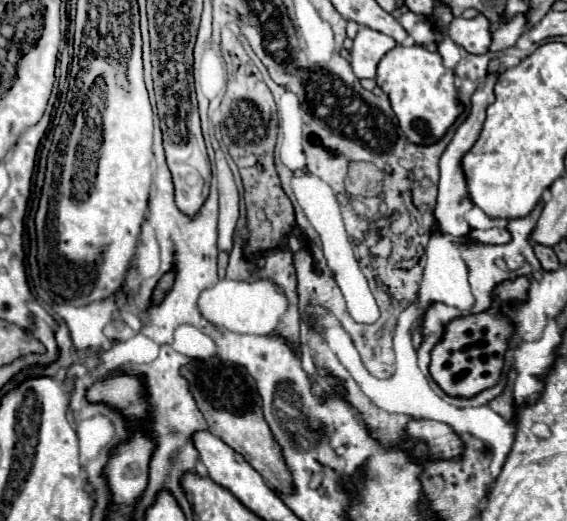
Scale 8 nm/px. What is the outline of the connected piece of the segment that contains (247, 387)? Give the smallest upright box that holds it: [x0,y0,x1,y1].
[182,358,294,494]

